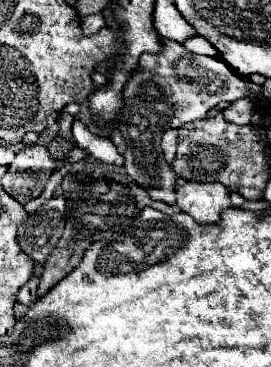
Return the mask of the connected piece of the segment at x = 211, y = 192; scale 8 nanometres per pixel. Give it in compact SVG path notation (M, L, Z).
M185 182L183 186L177 186L177 206L189 214L199 224L215 224L221 220L221 212L229 208L229 190L219 182Z

